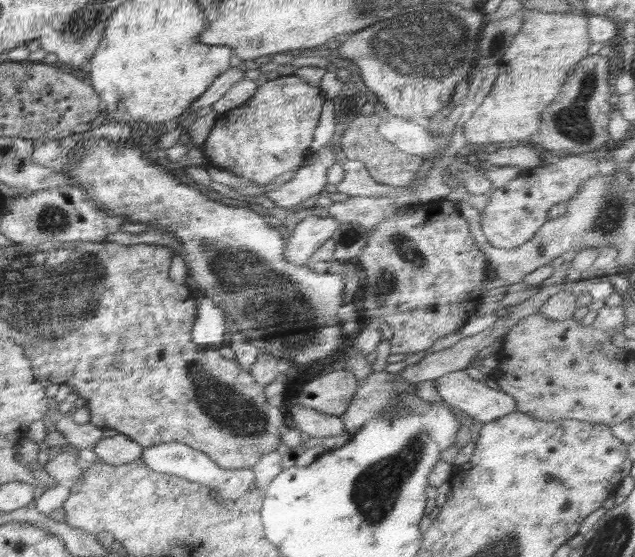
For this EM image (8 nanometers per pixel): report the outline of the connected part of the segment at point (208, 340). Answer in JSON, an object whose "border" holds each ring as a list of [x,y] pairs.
{"border":[[[211,299],[195,300],[197,316],[193,320],[191,341],[205,347],[220,347],[223,345],[223,335],[227,331],[226,316],[221,307],[217,307]]]}

